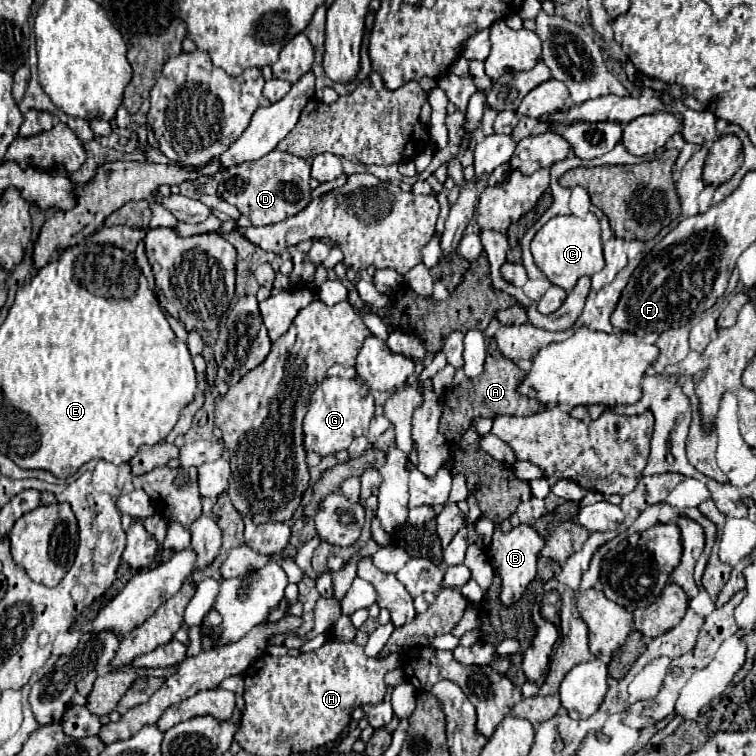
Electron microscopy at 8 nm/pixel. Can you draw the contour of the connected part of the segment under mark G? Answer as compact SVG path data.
M325 378L313 392L309 406L307 406L307 414L303 418L303 442L305 442L305 450L307 452L317 452L321 456L329 456L329 454L337 454L339 450L347 450L349 444L353 442L353 438L357 436L365 436L369 422L373 418L373 396L371 390L365 382L361 380L347 380L347 378Z

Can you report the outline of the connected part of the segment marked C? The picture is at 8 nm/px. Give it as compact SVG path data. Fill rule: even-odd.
M589 212L585 218L555 216L535 234L531 242L531 254L537 268L549 278L549 282L569 292L581 276L591 276L605 266L599 220L593 212Z

